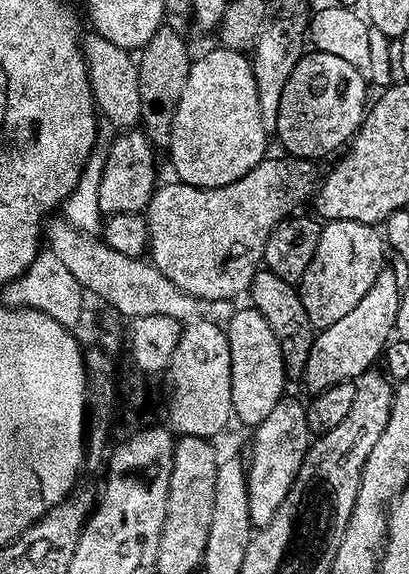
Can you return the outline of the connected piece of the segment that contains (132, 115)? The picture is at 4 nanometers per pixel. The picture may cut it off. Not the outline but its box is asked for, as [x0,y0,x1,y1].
[82,31,141,131]

